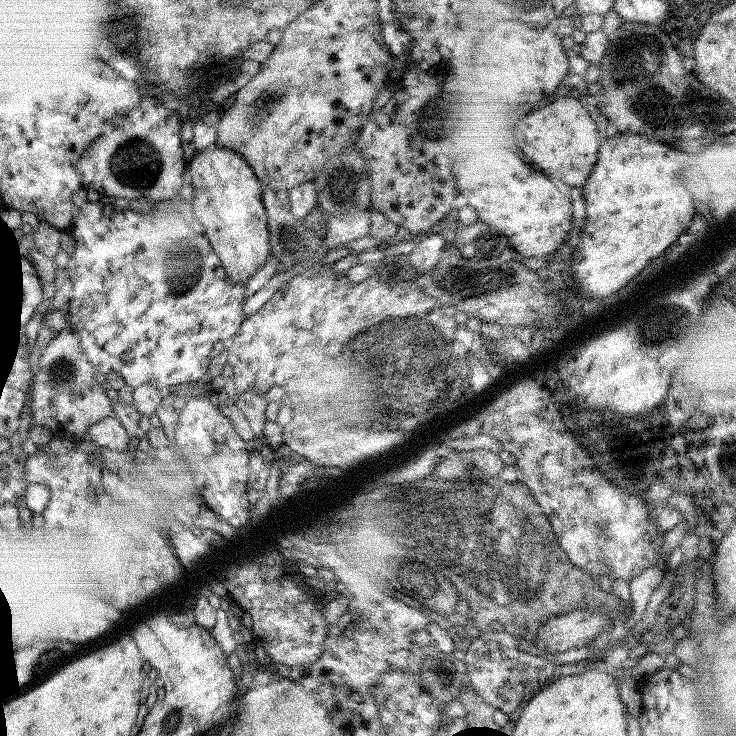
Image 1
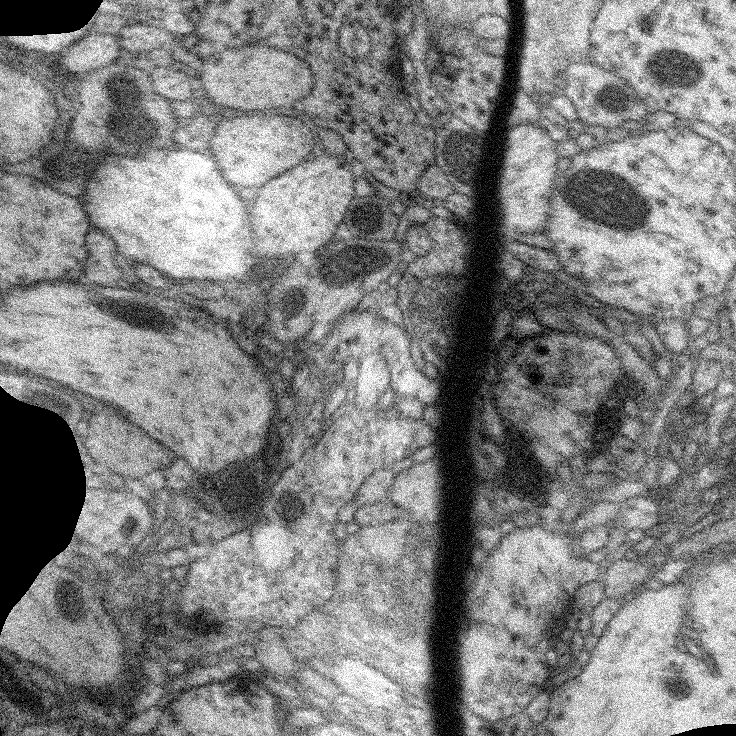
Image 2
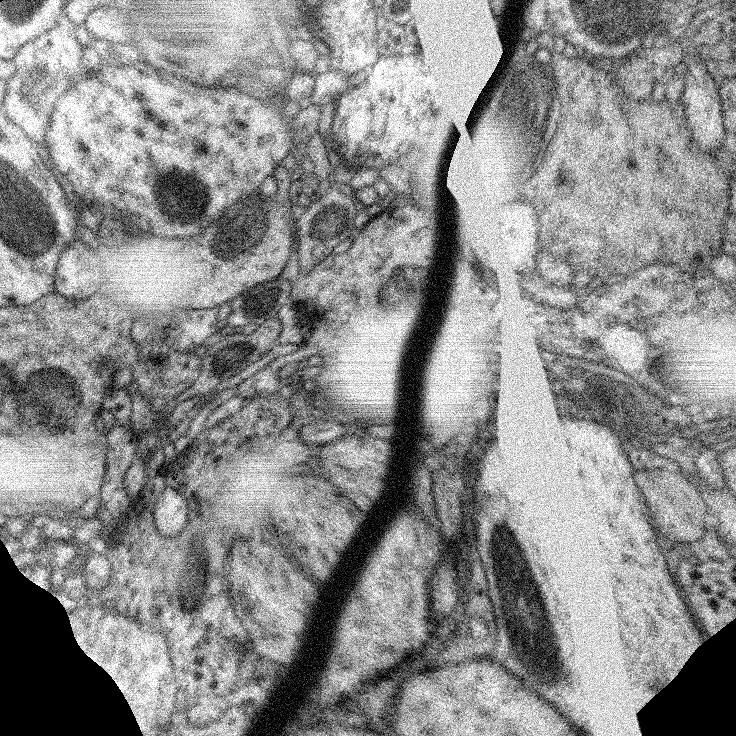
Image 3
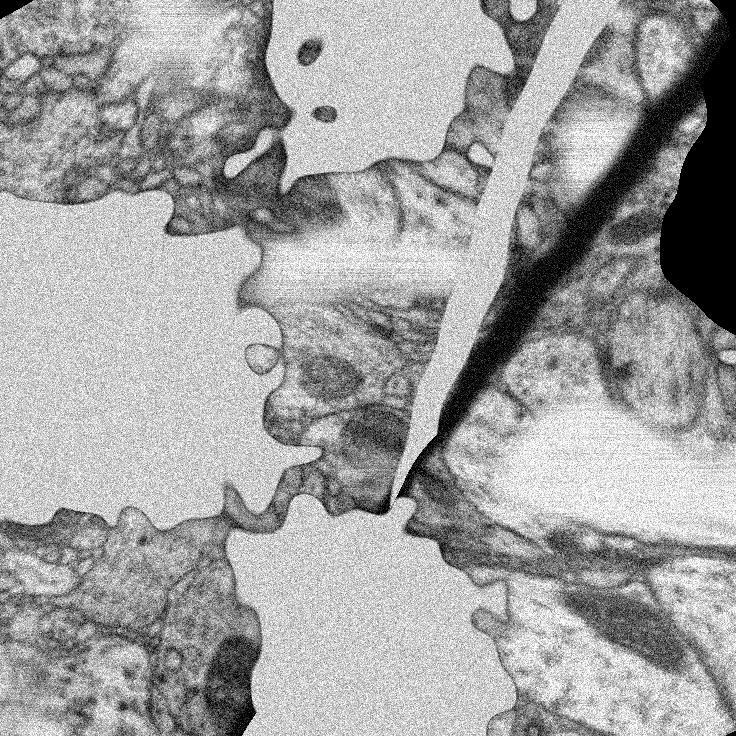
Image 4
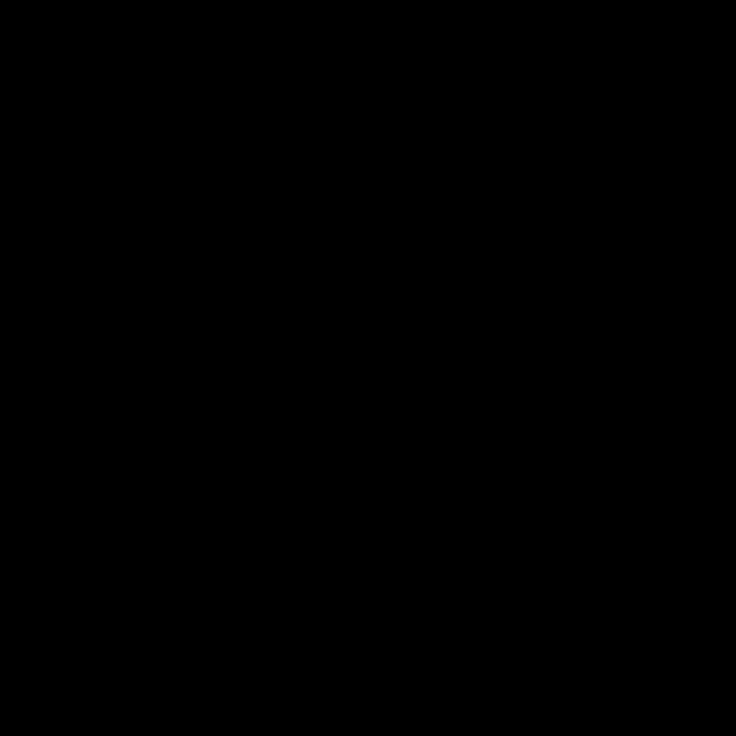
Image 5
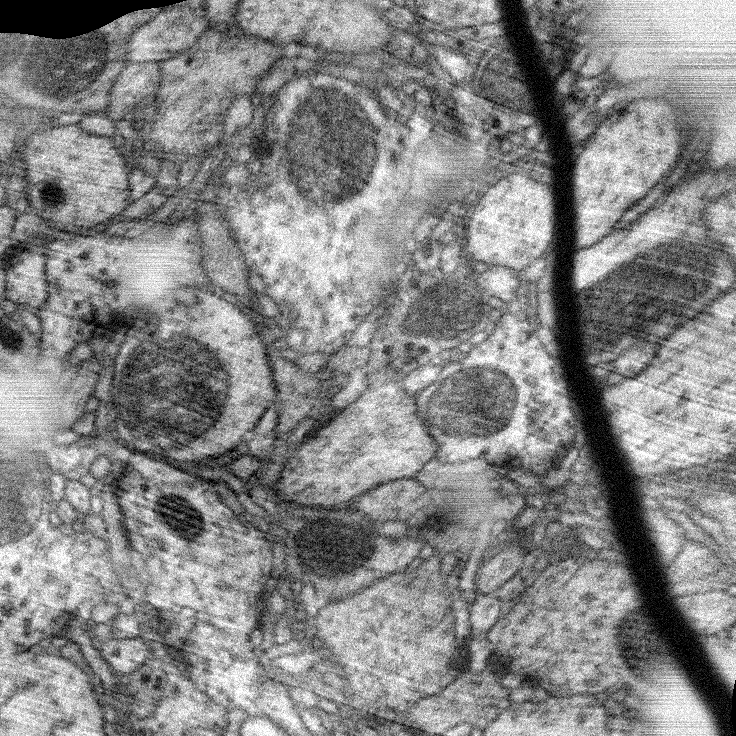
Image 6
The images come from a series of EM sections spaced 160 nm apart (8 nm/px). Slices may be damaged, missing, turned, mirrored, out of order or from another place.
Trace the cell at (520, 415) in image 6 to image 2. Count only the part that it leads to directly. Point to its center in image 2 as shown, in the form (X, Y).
(355, 334)

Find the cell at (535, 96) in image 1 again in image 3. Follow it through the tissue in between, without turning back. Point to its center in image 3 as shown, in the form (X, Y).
(276, 601)

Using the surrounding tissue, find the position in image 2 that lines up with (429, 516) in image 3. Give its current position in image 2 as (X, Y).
(195, 270)

